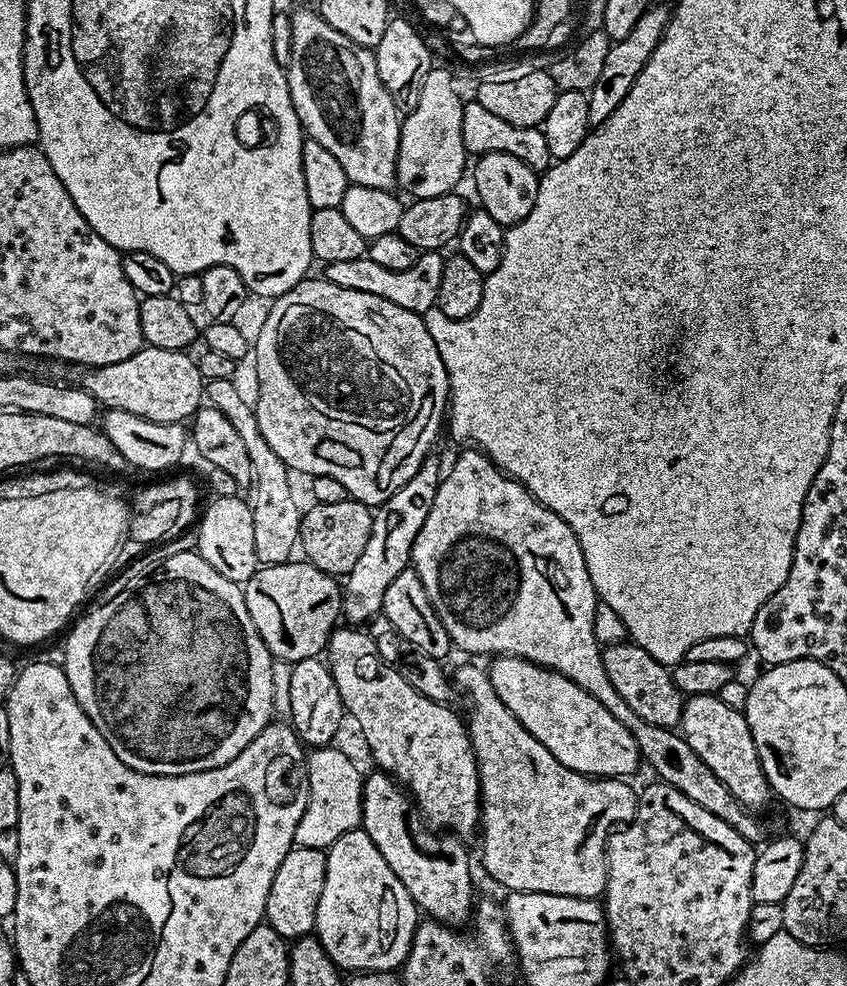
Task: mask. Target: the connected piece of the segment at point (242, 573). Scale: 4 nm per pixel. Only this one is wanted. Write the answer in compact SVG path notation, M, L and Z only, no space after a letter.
M239 495L216 496L208 509L203 509L198 520L197 544L200 557L218 574L243 585L256 573L258 563L254 548L254 518L249 501L240 500Z

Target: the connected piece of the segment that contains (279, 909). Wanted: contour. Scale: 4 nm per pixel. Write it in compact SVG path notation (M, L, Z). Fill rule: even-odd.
M295 846L288 851L286 858L282 858L282 866L278 866L274 882L270 882L264 920L285 940L295 942L315 929L318 898L322 898L322 886L326 882L327 861L328 853L323 848Z

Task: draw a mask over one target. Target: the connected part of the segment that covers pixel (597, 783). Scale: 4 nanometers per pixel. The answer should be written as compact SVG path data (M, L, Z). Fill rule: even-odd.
M472 664L462 665L457 670L456 676L454 672L454 684L459 691L461 688L468 695L466 725L468 728L468 737L476 755L478 778L480 779L482 833L484 832L484 841L480 844L480 860L484 863L485 870L508 892L554 894L555 896L569 896L570 898L582 898L583 900L594 900L603 897L604 888L608 885L608 838L617 826L629 824L634 818L634 814L636 813L636 797L638 795L637 789L635 787L632 789L628 785L631 783L624 778L584 776L580 772L575 772L566 766L562 766L562 762L558 762L558 758L554 758L554 754L550 754L550 750L546 750L546 746L542 746L542 742L538 742L538 738L534 738L534 734L530 734L526 730L526 726L522 726L522 722L518 722L518 718L514 718L514 714L510 714L510 710L506 710L502 698L498 698L494 686L490 682L488 673L483 667L475 668Z

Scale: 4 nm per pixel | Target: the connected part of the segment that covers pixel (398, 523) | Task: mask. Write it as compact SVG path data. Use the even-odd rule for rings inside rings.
M429 454L418 474L414 474L406 486L390 494L390 498L373 511L370 539L354 570L350 570L342 580L342 616L349 625L364 626L381 615L387 587L412 563L414 538L418 538L418 530L422 530L422 522L426 522L426 514L430 514L430 506L434 506L434 494L438 494L441 479L442 467L435 460L435 455Z

